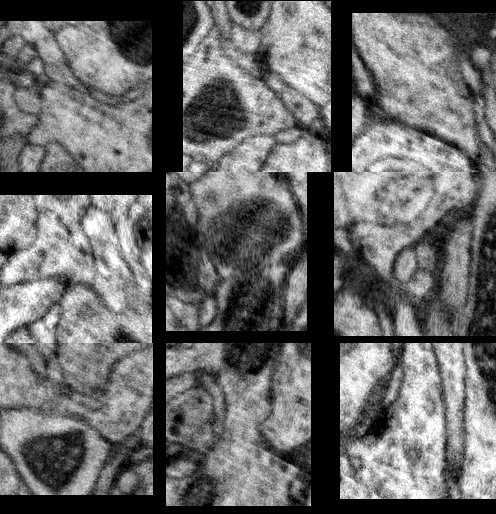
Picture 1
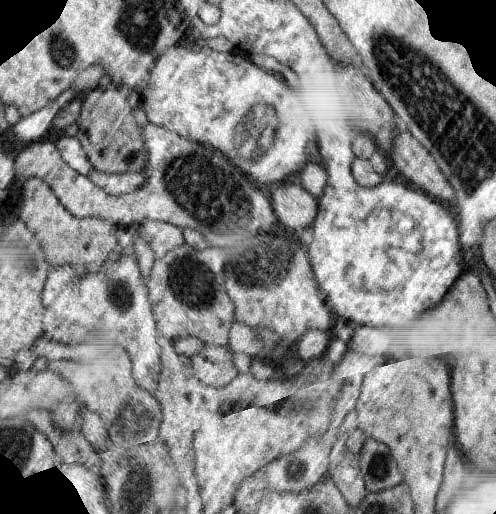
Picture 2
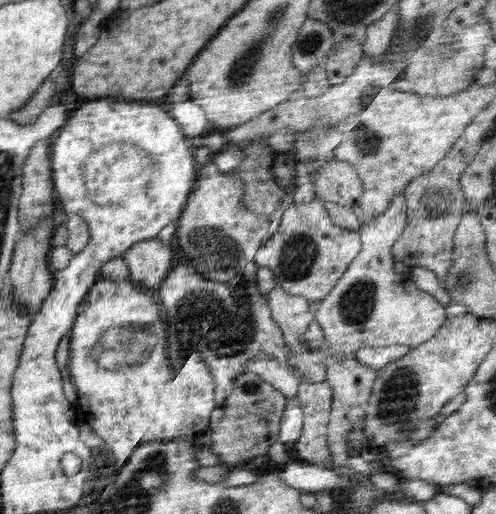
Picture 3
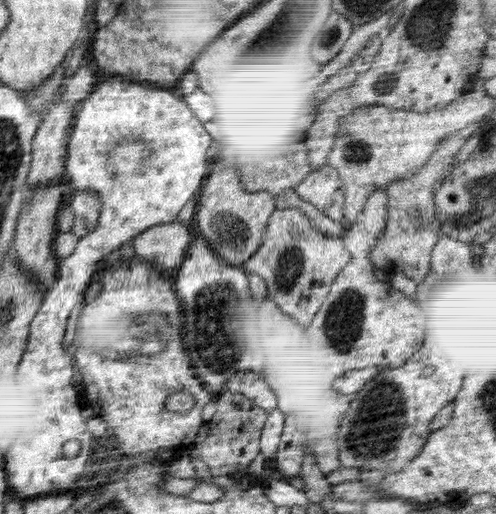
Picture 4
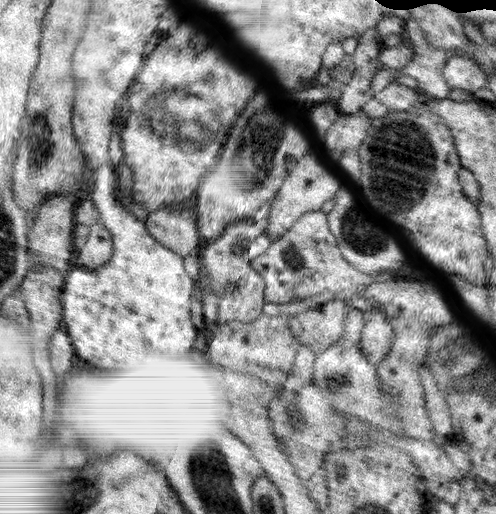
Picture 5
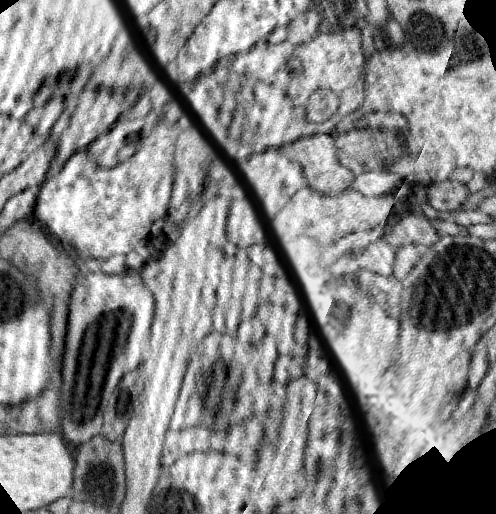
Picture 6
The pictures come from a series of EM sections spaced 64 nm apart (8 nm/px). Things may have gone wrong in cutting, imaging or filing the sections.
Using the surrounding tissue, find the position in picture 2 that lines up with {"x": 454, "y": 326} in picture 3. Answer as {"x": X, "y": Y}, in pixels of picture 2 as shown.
{"x": 33, "y": 344}

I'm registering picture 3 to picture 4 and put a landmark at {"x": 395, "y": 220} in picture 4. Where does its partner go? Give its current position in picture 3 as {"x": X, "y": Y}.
{"x": 414, "y": 210}

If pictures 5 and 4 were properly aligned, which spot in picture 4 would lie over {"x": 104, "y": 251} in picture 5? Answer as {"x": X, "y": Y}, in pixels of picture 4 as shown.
{"x": 95, "y": 203}

